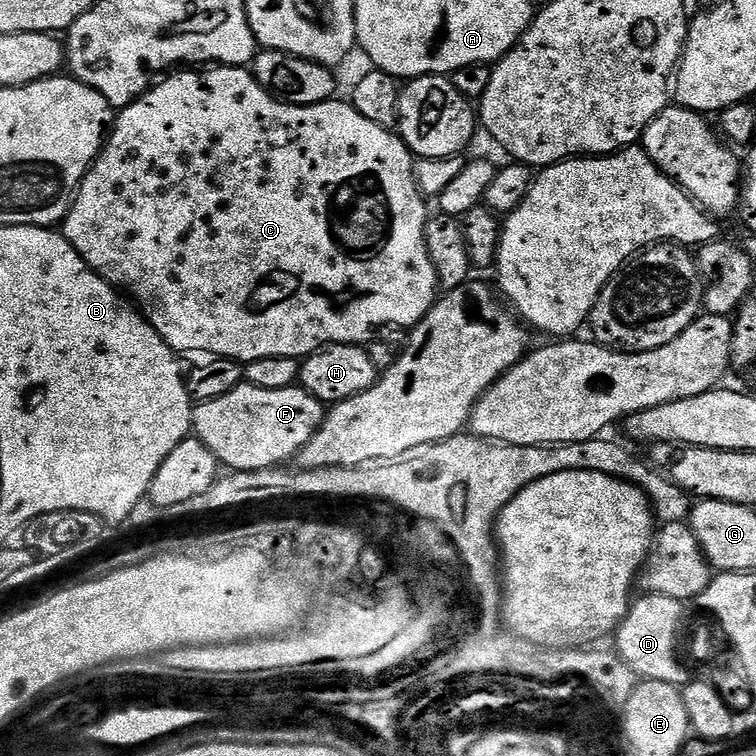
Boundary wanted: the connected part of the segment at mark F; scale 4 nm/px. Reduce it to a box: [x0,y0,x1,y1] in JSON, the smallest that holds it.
[192,382,326,472]

